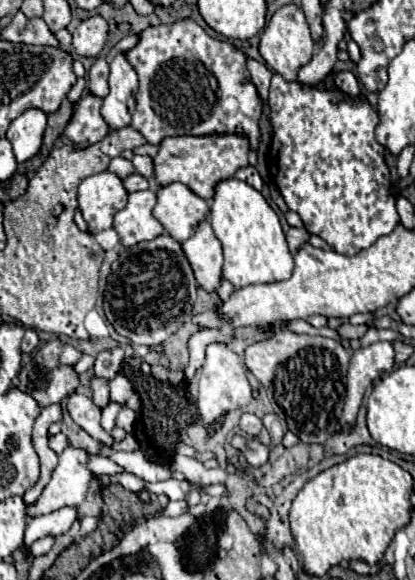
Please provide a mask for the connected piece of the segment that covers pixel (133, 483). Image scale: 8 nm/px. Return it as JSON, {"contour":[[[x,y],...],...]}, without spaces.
{"contour":[[[121,473],[121,475],[115,475],[115,477],[117,477],[117,481],[119,481],[125,489],[129,489],[129,491],[133,491],[133,493],[145,491],[145,485],[147,485],[147,483],[145,483],[143,479],[131,475],[131,473]]]}

